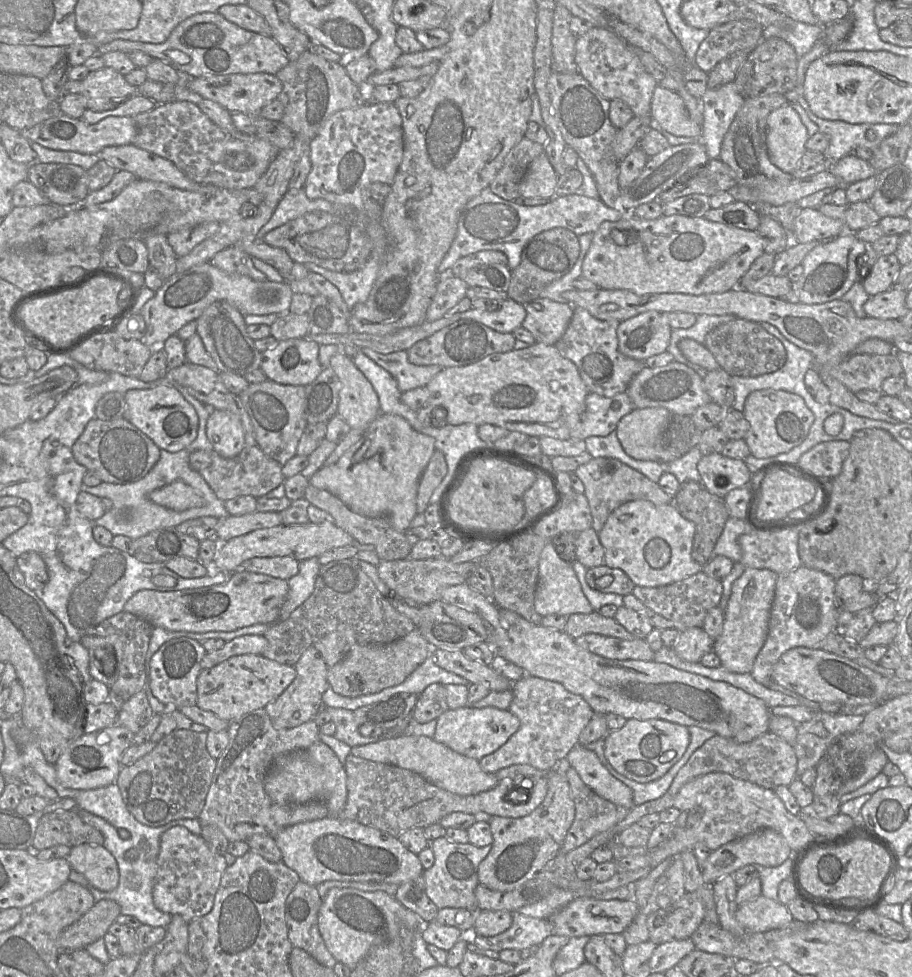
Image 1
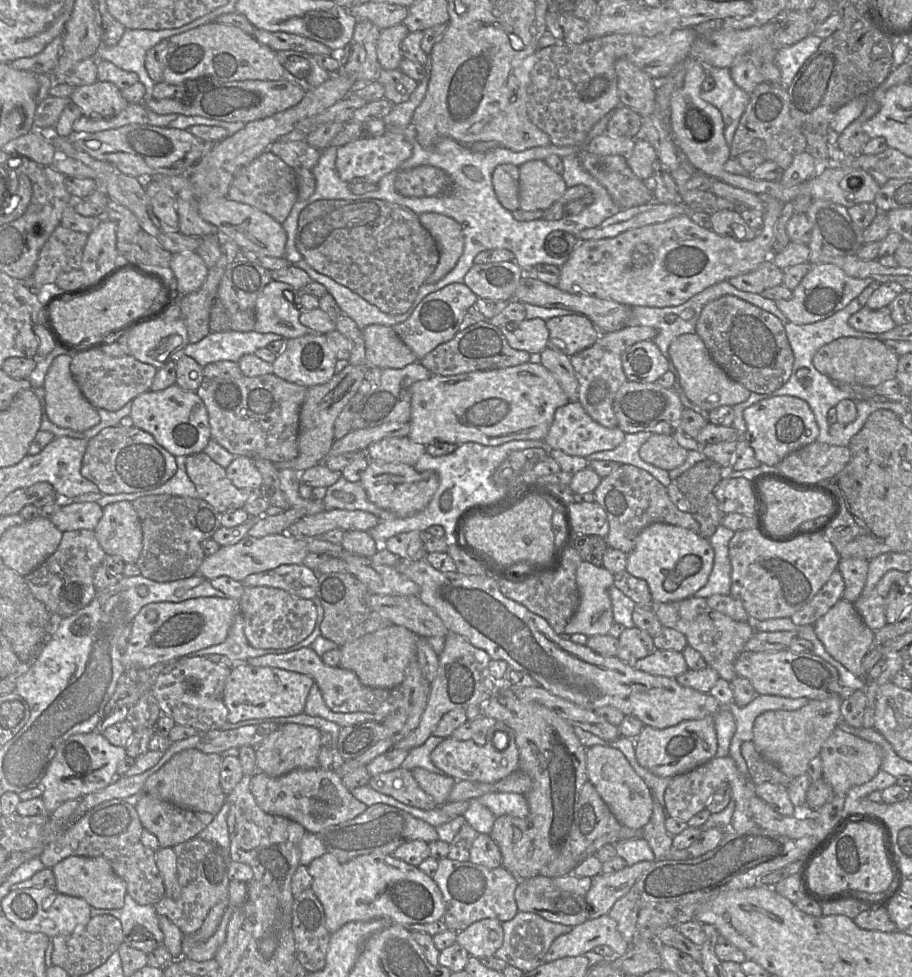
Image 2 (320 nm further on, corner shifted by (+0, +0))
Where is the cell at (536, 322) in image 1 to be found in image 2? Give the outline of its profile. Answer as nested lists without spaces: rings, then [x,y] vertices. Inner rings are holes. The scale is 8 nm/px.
[[[582,314],[557,316],[545,322],[549,331],[547,347],[570,357],[595,344],[601,335]]]

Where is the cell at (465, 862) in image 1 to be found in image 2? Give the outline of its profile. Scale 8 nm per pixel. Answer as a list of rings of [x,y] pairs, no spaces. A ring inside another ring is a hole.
[[[446,857],[438,860],[438,869],[432,879],[439,887],[446,905],[442,920],[452,931],[460,932],[486,918],[506,922],[519,911],[514,893],[520,880],[503,866],[489,869],[471,861],[460,862]]]

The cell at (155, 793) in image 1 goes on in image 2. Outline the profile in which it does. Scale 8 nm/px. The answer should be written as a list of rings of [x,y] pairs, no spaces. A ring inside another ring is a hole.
[[[144,792],[134,807],[144,829],[157,837],[162,848],[196,837],[214,818],[211,813],[183,809]]]

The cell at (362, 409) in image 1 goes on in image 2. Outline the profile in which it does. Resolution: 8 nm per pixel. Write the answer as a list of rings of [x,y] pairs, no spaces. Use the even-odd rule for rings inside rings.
[[[407,437],[386,438],[370,444],[366,449],[370,460],[386,463],[403,463],[414,466],[426,453],[426,445]]]

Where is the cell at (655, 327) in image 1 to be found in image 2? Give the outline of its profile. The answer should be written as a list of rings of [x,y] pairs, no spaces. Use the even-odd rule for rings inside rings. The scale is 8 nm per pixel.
[[[651,340],[635,343],[621,355],[623,371],[628,381],[650,383],[669,370],[667,359]]]

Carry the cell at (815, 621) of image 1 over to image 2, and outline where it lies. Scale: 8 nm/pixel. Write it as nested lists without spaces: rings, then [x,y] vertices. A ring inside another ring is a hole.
[[[835,570],[813,599],[790,619],[797,626],[814,625],[837,601],[842,599],[843,591],[843,577],[838,570]]]

